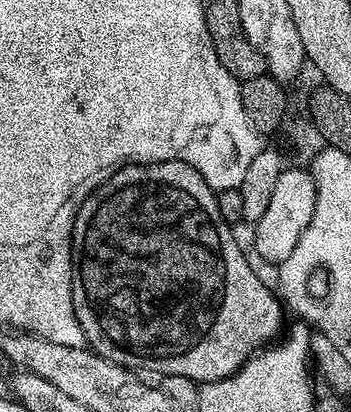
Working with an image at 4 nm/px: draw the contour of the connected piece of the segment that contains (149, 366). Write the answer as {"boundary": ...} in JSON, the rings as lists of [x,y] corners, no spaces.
{"boundary":[[[160,161],[150,165],[127,165],[124,169],[112,173],[81,204],[81,210],[73,224],[73,302],[75,315],[79,319],[79,327],[83,327],[88,348],[101,357],[114,361],[116,365],[124,365],[126,369],[144,371],[149,375],[188,377],[194,383],[204,383],[229,377],[254,353],[276,342],[282,332],[282,298],[276,297],[261,282],[260,275],[249,266],[250,258],[235,245],[230,226],[230,222],[225,221],[223,215],[219,215],[217,193],[210,189],[207,182],[187,163]]]}

